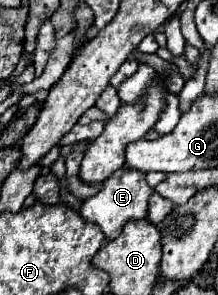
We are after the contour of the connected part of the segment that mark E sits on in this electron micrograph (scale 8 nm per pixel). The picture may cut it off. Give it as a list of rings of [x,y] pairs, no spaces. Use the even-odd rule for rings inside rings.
[[[119,169],[115,175],[111,175],[107,181],[103,181],[103,187],[97,195],[83,201],[81,217],[89,223],[99,225],[107,239],[115,239],[121,235],[121,229],[127,221],[147,217],[147,201],[153,193],[155,193],[155,189],[147,185],[145,173],[139,173],[137,169]]]

